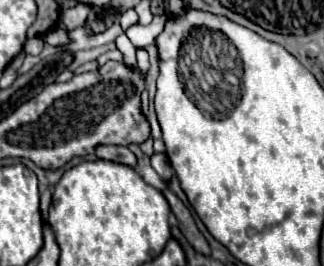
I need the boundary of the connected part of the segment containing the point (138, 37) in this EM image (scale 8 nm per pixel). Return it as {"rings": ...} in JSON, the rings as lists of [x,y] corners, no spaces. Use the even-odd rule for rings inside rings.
{"rings":[[[140,24],[128,28],[128,30],[126,30],[126,36],[130,38],[130,42],[134,44],[136,50],[138,50],[138,48],[148,48],[148,46],[154,44],[154,42],[150,42],[154,34],[150,34],[148,28],[144,28],[144,26],[140,26]]]}

